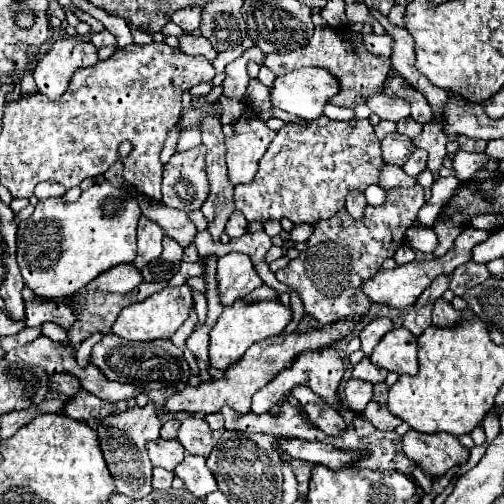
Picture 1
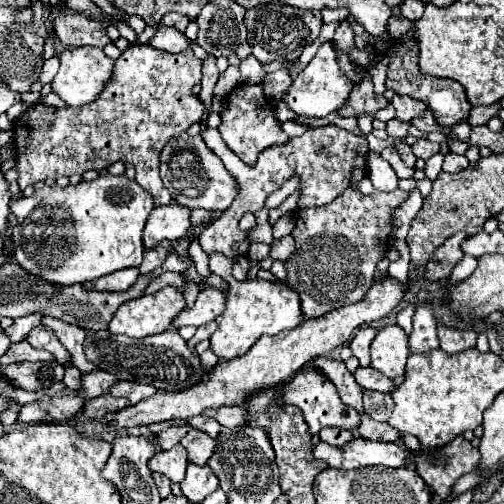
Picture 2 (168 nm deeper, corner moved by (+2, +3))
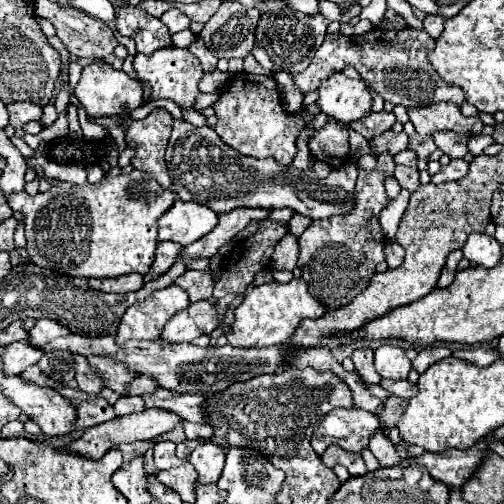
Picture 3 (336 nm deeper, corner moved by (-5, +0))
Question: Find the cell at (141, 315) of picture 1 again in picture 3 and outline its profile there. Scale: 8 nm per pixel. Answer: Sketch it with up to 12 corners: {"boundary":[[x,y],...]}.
{"boundary":[[170,285],[132,305],[116,343],[152,341],[170,317],[190,305]]}

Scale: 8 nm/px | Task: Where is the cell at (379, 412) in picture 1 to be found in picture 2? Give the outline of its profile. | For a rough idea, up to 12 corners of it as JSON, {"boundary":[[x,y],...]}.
{"boundary":[[361,414],[361,438],[395,442],[399,432]]}

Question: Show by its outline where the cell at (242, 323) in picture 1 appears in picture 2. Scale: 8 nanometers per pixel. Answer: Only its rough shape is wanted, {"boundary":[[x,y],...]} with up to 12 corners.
{"boundary":[[209,254],[229,283],[211,348],[221,360],[245,354],[263,334],[305,320],[293,286],[237,282],[233,260]]}

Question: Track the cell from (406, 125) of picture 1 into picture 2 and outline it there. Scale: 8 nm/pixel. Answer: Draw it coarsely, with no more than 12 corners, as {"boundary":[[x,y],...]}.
{"boundary":[[393,118],[387,122],[391,138],[405,138],[409,122]]}

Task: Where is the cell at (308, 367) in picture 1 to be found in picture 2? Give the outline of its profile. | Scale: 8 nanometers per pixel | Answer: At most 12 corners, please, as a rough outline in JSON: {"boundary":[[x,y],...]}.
{"boundary":[[301,368],[281,400],[303,410],[311,434],[355,430],[361,416],[341,404],[321,372]]}

